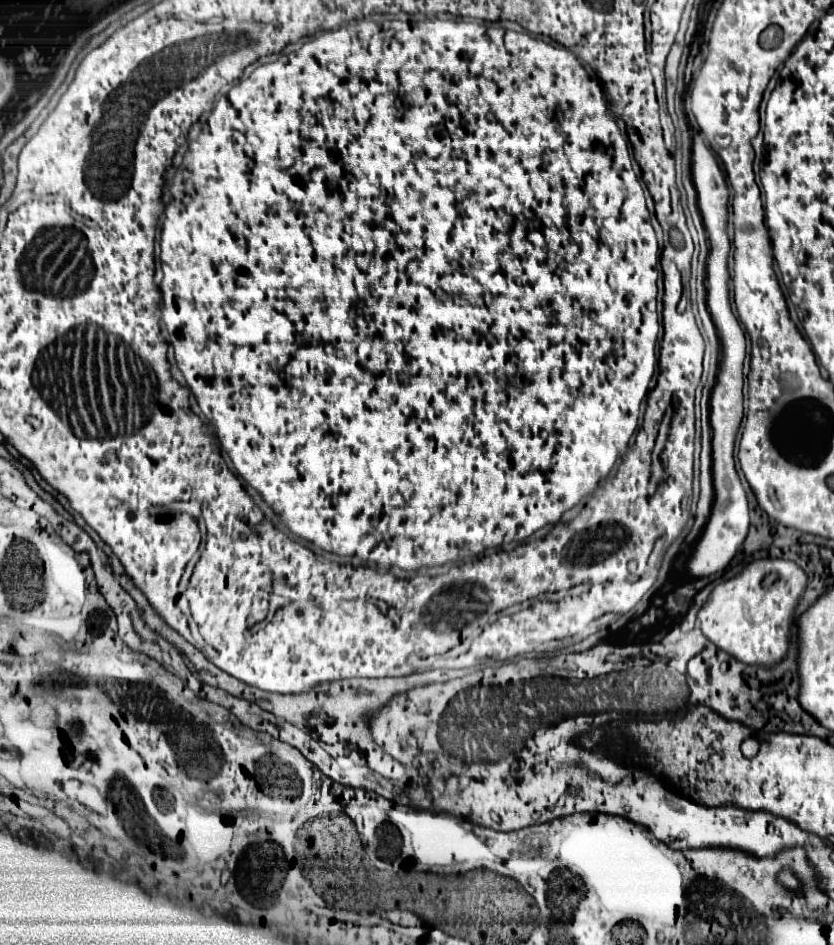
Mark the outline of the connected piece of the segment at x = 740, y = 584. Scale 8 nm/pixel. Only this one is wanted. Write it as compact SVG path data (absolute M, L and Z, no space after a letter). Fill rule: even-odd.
M754 560L738 576L720 582L698 610L702 634L720 650L744 664L774 666L788 652L788 636L794 624L794 608L806 590L804 570L790 560Z

